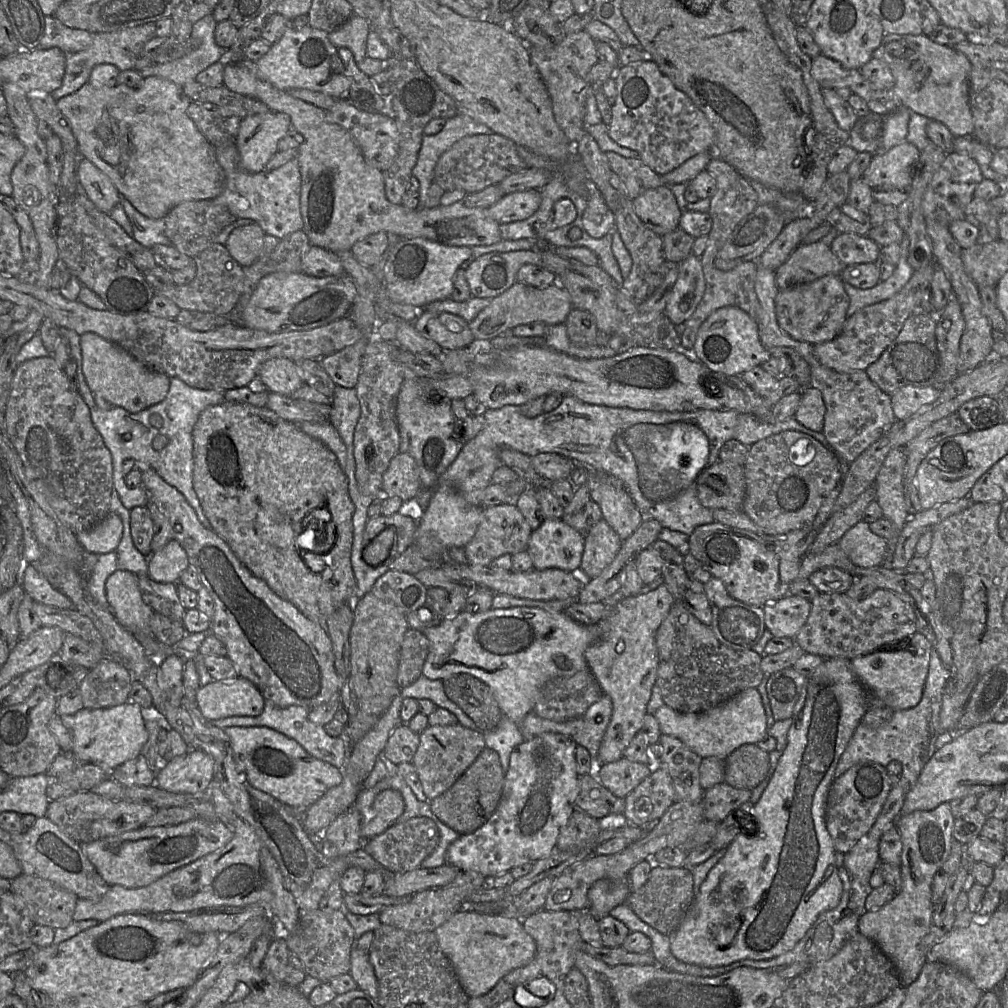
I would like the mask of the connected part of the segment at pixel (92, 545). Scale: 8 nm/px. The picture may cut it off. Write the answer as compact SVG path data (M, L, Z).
M114 513L109 514L92 528L76 534L85 551L97 555L115 551L123 534L121 518Z

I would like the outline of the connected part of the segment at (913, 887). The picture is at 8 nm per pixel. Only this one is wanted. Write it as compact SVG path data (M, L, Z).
M945 802L930 811L900 815L896 828L903 844L900 872L901 890L876 911L866 911L858 922L859 933L872 940L897 969L901 986L909 986L927 962L922 940L930 931L934 904L931 885L936 872L947 861L953 840L954 817Z

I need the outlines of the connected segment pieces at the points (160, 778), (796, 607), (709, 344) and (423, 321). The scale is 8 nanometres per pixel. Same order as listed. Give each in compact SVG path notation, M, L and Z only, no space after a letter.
M200 749L166 761L155 773L158 788L174 793L208 795L214 778L214 760Z
M786 595L763 607L765 627L774 637L794 639L811 612L811 601Z
M722 307L713 312L698 330L690 353L715 372L713 374L726 376L741 376L772 358L769 350L761 342L758 324L738 307Z
M420 310L414 327L443 349L465 348L475 342L469 323L464 318L448 312Z

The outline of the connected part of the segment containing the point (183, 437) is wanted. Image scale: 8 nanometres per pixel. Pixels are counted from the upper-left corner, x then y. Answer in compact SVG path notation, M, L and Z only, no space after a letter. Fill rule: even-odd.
M59 327L59 333L69 341L71 355L76 361L77 390L90 409L92 423L111 452L114 488L117 490L123 505L129 510L137 506L146 506L150 497L144 485L129 488L126 484L123 462L126 459L133 459L141 467L154 469L169 485L176 488L195 510L201 524L207 529L212 529L211 523L204 514L193 486L194 459L192 431L202 411L207 407L226 401L224 392L191 387L179 378L170 378L170 388L165 399L140 412L131 413L116 406L112 406L108 410L101 409L96 405L95 398L83 373L80 335L73 330L63 327ZM153 414L162 417L163 424L160 428L156 428L151 424L150 417Z

